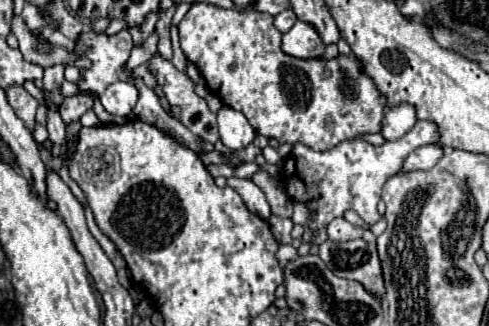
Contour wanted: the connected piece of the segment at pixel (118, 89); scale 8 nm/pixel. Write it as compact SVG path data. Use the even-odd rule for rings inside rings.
M117 81L105 89L105 93L99 97L99 101L107 113L117 115L117 117L127 117L129 111L137 103L137 89L131 83Z

